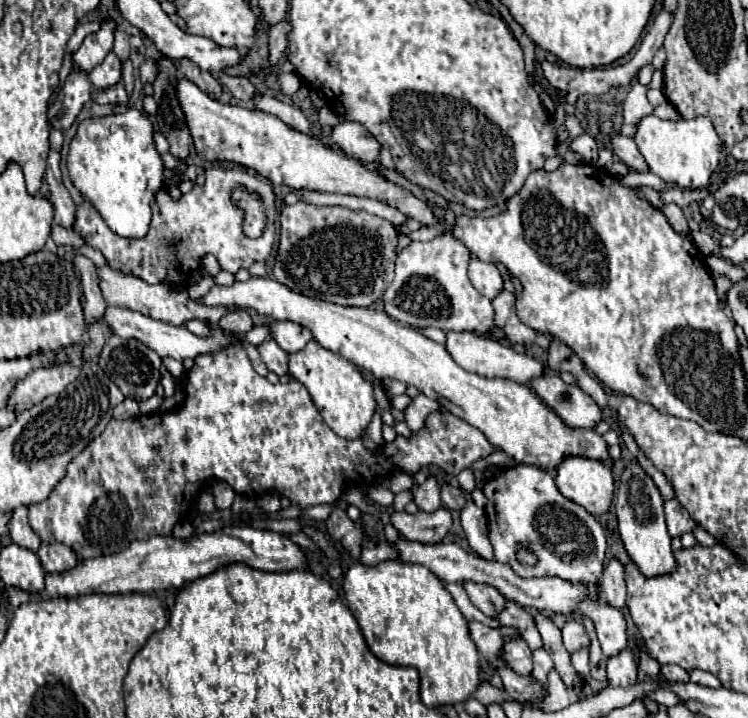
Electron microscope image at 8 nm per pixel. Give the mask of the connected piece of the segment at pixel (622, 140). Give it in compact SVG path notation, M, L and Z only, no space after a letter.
M604 120L600 122L600 132L604 132L610 140L610 146L612 146L612 152L616 154L618 160L622 160L630 170L640 170L640 172L646 172L646 162L642 160L642 154L638 152L638 146L634 142L634 138L626 138L622 136L612 120Z

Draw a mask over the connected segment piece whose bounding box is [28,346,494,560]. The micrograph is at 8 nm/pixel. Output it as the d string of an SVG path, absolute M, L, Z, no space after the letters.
M234 346L226 348L226 352L194 358L194 368L186 376L186 400L176 412L158 412L134 420L110 420L106 430L70 462L58 488L54 488L46 500L28 506L30 526L36 530L42 544L66 544L86 560L120 552L134 540L170 536L192 504L194 494L190 494L190 486L198 486L208 478L226 482L236 494L244 496L276 490L292 504L308 508L334 504L352 478L356 478L356 484L360 486L364 482L376 482L380 476L390 474L392 468L418 472L422 466L434 466L446 474L458 476L464 468L486 458L492 450L494 446L490 446L478 428L472 428L450 412L436 412L426 418L424 428L412 434L410 440L398 436L382 450L368 452L362 446L362 438L346 440L328 428L304 384L296 378L290 378L286 384L270 384L264 376L256 374L246 350Z

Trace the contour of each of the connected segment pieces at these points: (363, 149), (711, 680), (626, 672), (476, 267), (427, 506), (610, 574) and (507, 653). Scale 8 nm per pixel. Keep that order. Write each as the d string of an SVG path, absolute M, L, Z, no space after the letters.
M340 122L332 128L330 138L346 150L350 156L366 162L374 162L380 156L380 144L378 140L358 122Z
M694 670L690 672L690 682L694 684L700 684L700 686L706 686L706 688L722 688L722 682L710 674L710 672L702 672L702 670Z
M634 646L624 648L618 656L608 658L608 682L610 686L630 686L636 682L638 654Z
M472 258L470 268L468 268L468 276L470 276L472 286L490 300L496 298L504 290L502 276L492 262L482 262L478 258Z
M430 476L422 486L418 486L418 490L414 492L414 502L418 510L426 514L432 514L440 508L440 492L438 492L438 482L434 476Z
M610 560L604 568L602 576L602 600L616 608L626 608L626 582L624 582L624 566L618 560Z
M514 638L504 646L504 660L514 672L522 676L528 676L532 672L532 652L522 638Z

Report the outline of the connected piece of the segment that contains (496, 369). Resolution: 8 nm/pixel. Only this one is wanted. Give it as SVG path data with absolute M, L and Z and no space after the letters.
M446 332L446 350L464 370L476 372L486 378L504 378L526 386L532 378L544 376L544 364L536 356L520 354L510 346L506 346L506 342L498 342L494 338L478 336L472 332Z

